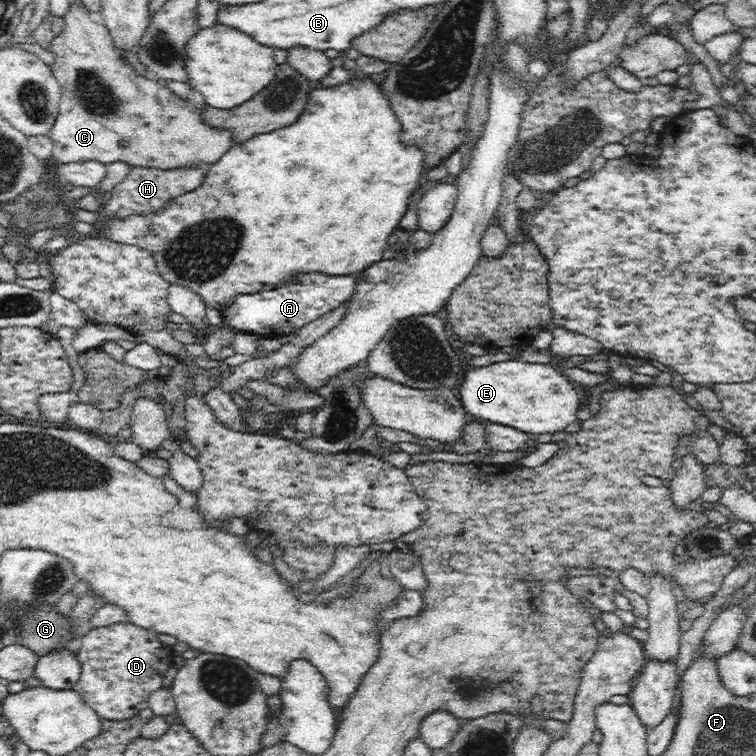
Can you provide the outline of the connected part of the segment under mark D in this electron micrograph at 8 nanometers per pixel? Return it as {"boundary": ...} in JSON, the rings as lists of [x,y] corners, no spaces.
{"boundary":[[[126,621],[94,627],[81,638],[81,648],[76,653],[81,675],[73,689],[98,716],[124,720],[149,707],[149,696],[163,687],[164,673],[172,666],[174,656],[171,647],[160,642],[157,636],[154,630]]]}

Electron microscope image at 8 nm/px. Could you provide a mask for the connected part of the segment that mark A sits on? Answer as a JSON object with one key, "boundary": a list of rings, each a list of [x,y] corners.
{"boundary":[[[324,272],[298,274],[294,282],[282,284],[268,291],[238,295],[238,298],[222,308],[225,324],[237,331],[253,333],[259,337],[275,338],[282,334],[296,333],[308,323],[314,322],[326,313],[338,308],[349,300],[355,291],[357,280],[354,276],[328,276]]]}

